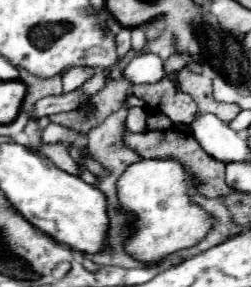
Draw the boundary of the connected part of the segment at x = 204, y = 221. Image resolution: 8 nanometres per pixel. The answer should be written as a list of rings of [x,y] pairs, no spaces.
[[[174,157],[138,159],[128,165],[116,181],[120,211],[134,217],[132,235],[124,241],[124,251],[132,259],[152,267],[166,263],[172,253],[200,243],[212,231],[216,219],[192,201],[194,189],[194,177]]]

